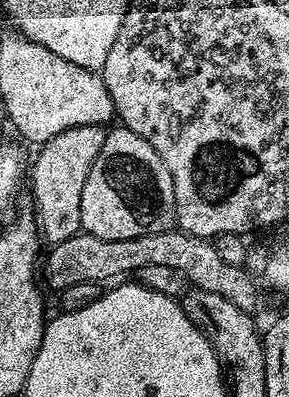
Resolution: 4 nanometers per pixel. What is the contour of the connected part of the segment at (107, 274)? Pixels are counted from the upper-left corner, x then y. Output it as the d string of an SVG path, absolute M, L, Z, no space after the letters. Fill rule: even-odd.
M180 229L143 233L143 237L131 237L127 241L103 241L103 237L84 233L67 237L67 241L59 241L48 248L43 259L43 283L54 293L60 293L71 285L84 283L105 285L128 276L125 275L128 271L139 273L143 268L151 265L164 265L176 269L177 272L183 273L186 284L192 285L199 291L219 293L219 297L227 297L231 305L239 305L239 309L243 309L248 315L256 316L257 311L265 307L264 293L266 292L262 290L254 276L253 280L248 275L245 267L227 265L227 261L219 257L216 242L188 235Z

